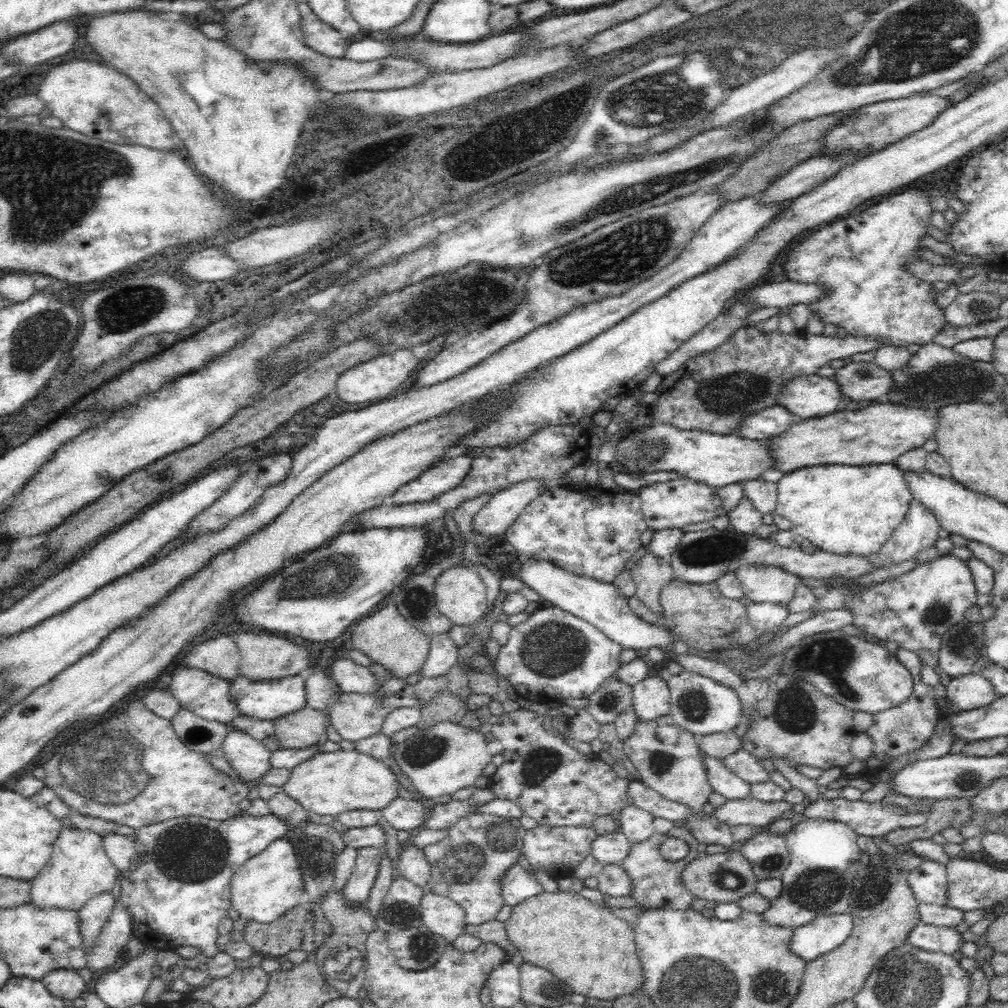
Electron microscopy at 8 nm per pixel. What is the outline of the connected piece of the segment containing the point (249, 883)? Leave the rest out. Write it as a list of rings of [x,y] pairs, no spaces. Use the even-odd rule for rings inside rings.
[[[283,837],[268,844],[260,854],[249,858],[242,866],[234,869],[231,878],[231,908],[238,910],[241,918],[254,922],[274,922],[282,916],[286,910],[298,904],[300,895],[304,892],[302,873],[298,867],[297,856],[295,855],[292,843]]]

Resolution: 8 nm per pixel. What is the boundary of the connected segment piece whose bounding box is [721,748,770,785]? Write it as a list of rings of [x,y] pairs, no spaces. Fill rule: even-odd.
[[[738,749],[734,754],[721,760],[728,770],[739,776],[748,784],[756,784],[770,781],[770,773],[764,766],[760,765],[760,760],[748,753],[746,749]]]

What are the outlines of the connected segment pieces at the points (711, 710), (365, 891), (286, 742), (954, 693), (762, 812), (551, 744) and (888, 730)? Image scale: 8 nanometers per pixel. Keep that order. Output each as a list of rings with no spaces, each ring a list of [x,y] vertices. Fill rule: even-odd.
[[[686,670],[673,675],[667,684],[671,693],[669,715],[677,728],[682,727],[692,734],[709,735],[732,731],[739,723],[743,723],[740,699],[734,690]]]
[[[356,848],[354,872],[341,890],[349,902],[352,904],[366,902],[374,884],[374,878],[378,874],[378,864],[380,864],[379,848]]]
[[[308,706],[274,719],[275,735],[280,747],[303,749],[315,745],[326,732],[325,712]]]
[[[975,673],[954,677],[945,688],[948,691],[946,698],[954,702],[957,711],[979,709],[999,697],[990,680]]]
[[[725,798],[724,804],[714,806],[712,814],[716,819],[724,822],[727,826],[736,827],[749,825],[752,827],[766,827],[775,819],[778,819],[782,812],[797,808],[782,800],[778,802],[762,802],[755,798]]]
[[[527,709],[503,712],[499,722],[492,725],[489,737],[493,737],[502,745],[500,757],[496,759],[497,768],[489,777],[488,787],[496,798],[511,800],[522,808],[523,814],[530,815],[538,824],[560,826],[591,827],[596,818],[604,814],[612,814],[630,805],[626,797],[628,779],[618,777],[615,769],[601,758],[587,756],[566,744],[563,737],[544,728],[543,716]]]
[[[901,646],[895,652],[895,655],[912,676],[913,690],[902,704],[891,706],[886,710],[872,714],[873,723],[865,731],[866,735],[870,737],[870,741],[872,741],[872,754],[870,754],[870,757],[874,757],[878,761],[882,759],[882,761],[886,761],[886,764],[903,754],[919,751],[934,734],[936,723],[945,716],[936,701],[937,697],[934,688],[926,686],[920,679],[920,667],[923,665],[920,657],[910,650],[903,649]],[[883,758],[886,758],[886,760],[883,760]]]

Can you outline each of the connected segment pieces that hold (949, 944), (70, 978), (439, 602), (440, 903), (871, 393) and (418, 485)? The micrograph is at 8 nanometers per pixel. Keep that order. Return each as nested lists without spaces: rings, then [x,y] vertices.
[[[918,923],[908,934],[905,942],[924,951],[952,955],[962,946],[962,935],[954,927],[939,927]]]
[[[60,968],[41,978],[44,986],[60,998],[75,999],[84,994],[87,985],[76,970]]]
[[[448,568],[436,578],[435,604],[453,625],[471,625],[487,611],[486,588],[474,570]]]
[[[427,890],[420,898],[420,912],[423,925],[450,943],[467,925],[464,909],[457,902]]]
[[[852,361],[837,369],[833,378],[841,386],[844,396],[863,403],[878,401],[894,388],[890,371],[874,361]]]
[[[466,454],[441,459],[434,466],[422,470],[418,478],[402,485],[393,494],[394,502],[398,505],[432,500],[458,486],[472,465],[473,458]]]

